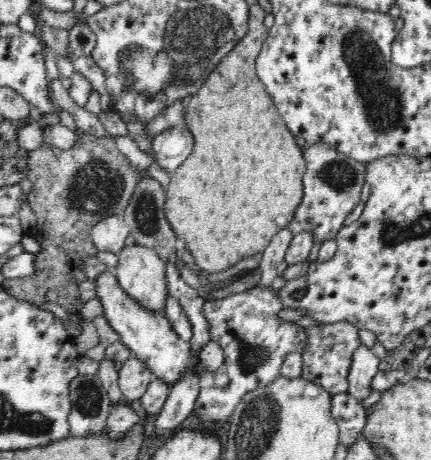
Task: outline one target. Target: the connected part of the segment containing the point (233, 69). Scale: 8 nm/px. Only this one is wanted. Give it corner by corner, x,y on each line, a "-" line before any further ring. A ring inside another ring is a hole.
251,28
245,38
240,39
236,43
235,48
217,66
215,70
203,82
197,94
189,96
185,101
185,125
189,132
193,135
195,146
193,152
179,165
177,170
169,173
170,182
166,189
165,216
169,221
177,238
185,241
187,250
191,251
191,255
195,257
195,265
199,265
199,269
203,272
219,272
231,266
235,266
239,260
251,257
258,252
264,252
271,239
279,230
283,230
293,220
295,209
299,206
302,196
304,195
304,186
302,183
304,172
306,171
306,162
303,158
303,149
297,145
295,136
287,128
283,117
279,114
278,109
272,102
271,95
267,92
266,86
260,81
256,74
256,58
268,37
268,28
-
209,202
229,202
227,208
219,208
213,206

